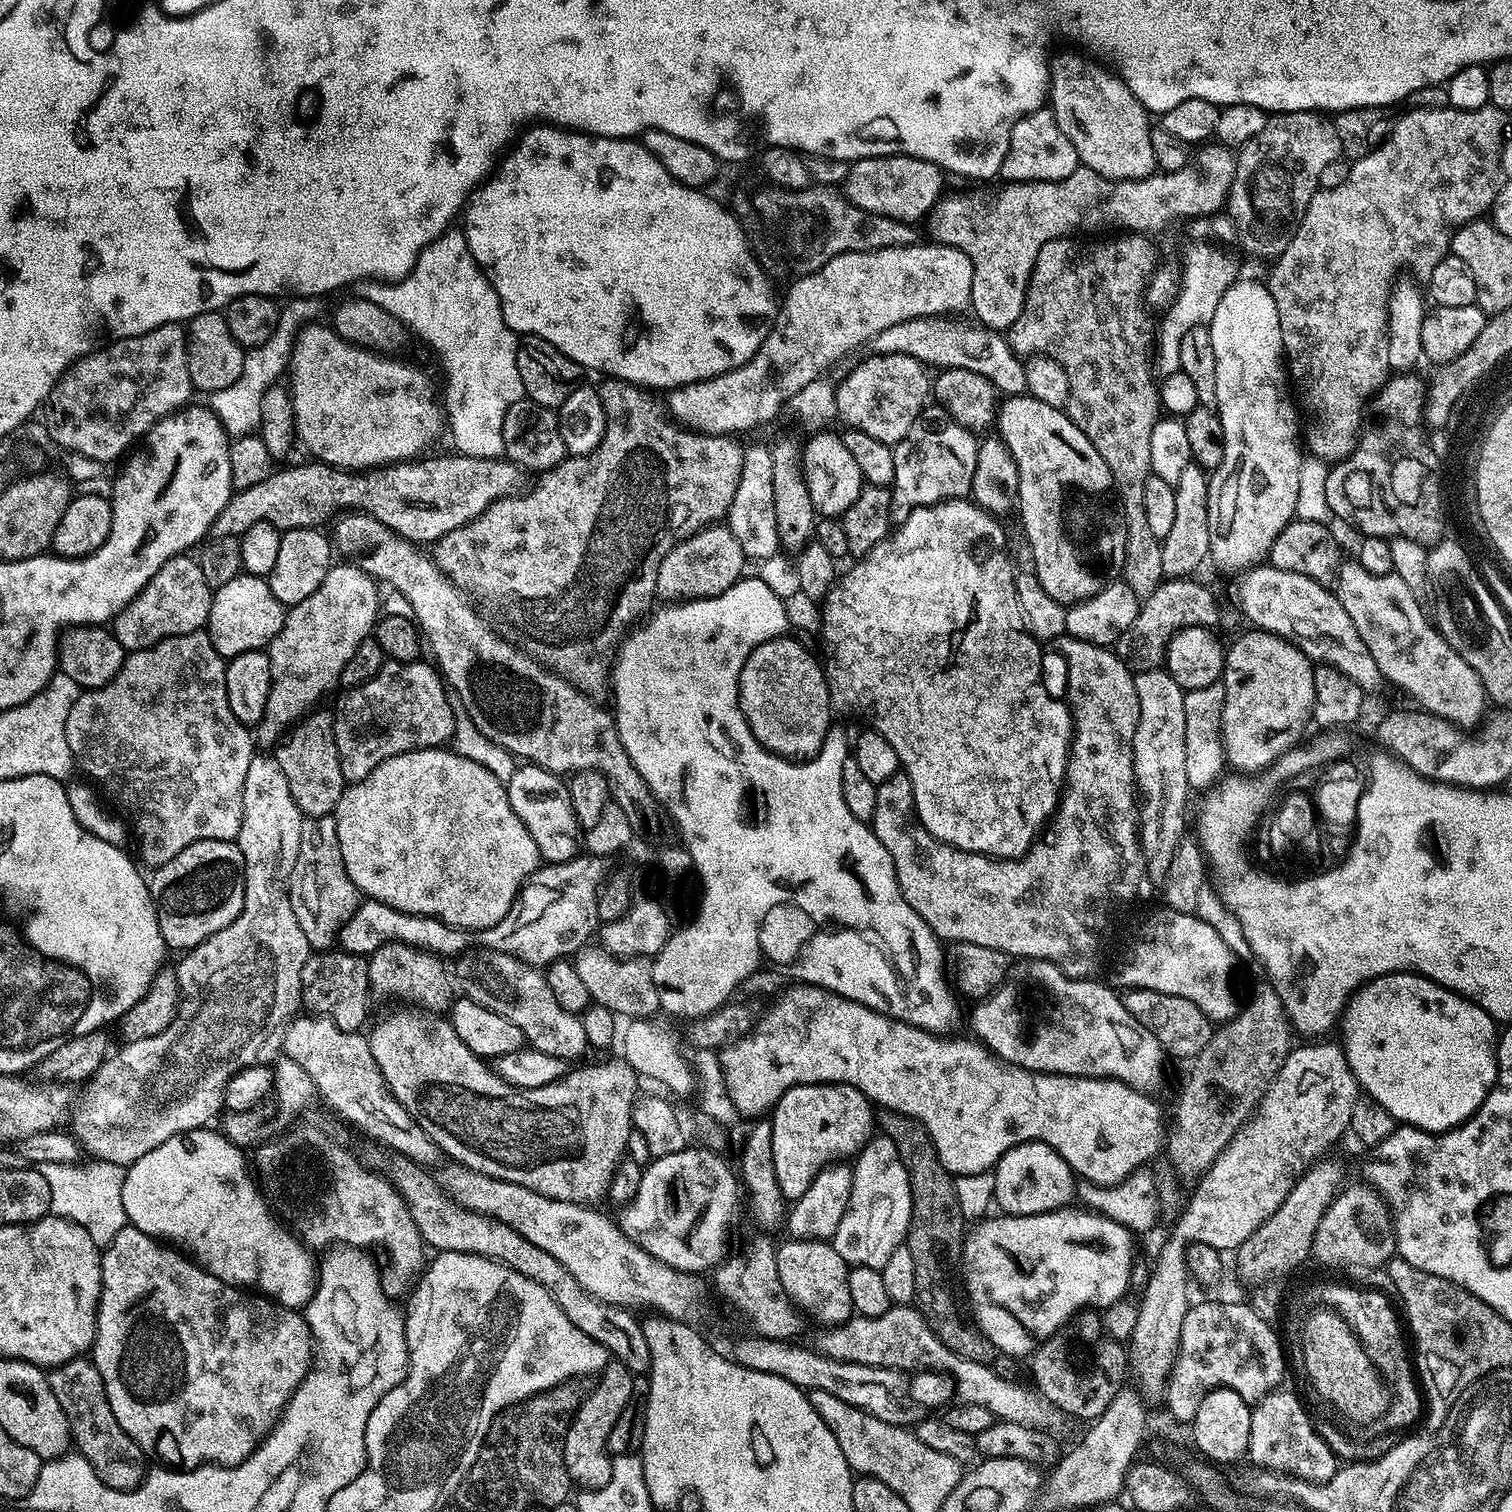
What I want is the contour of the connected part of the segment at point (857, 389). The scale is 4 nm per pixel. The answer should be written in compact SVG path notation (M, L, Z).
M887 353L885 356L868 354L866 355L864 361L861 364L856 364L848 372L848 377L845 378L841 384L837 383L835 385L836 400L837 400L837 412L836 415L842 421L845 420L845 425L848 428L853 428L854 430L862 430L862 434L871 434L873 438L878 438L878 442L886 442L887 444L896 445L902 438L906 438L906 434L914 426L914 422L919 420L925 407L926 401L924 399L929 399L930 396L930 376L928 376L924 371L926 371L925 365L915 360L914 357L903 356L902 353Z

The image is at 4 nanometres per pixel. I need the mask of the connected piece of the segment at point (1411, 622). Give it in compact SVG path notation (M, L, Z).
M1346 562L1334 581L1334 591L1387 683L1389 680L1406 695L1413 696L1423 711L1446 718L1465 730L1481 721L1486 697L1478 674L1444 641L1439 628L1420 609L1421 601L1402 578L1395 574L1369 574L1360 564Z

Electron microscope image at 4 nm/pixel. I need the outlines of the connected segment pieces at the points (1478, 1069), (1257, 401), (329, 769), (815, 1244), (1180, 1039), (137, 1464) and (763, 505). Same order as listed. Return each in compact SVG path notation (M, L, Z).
M1415 970L1407 972L1387 972L1385 976L1379 976L1369 980L1366 984L1361 984L1351 996L1348 997L1347 1004L1344 1005L1344 1011L1338 1021L1340 1028L1339 1043L1344 1050L1344 1057L1354 1074L1357 1085L1367 1095L1374 1097L1401 1125L1410 1128L1421 1128L1423 1132L1448 1132L1456 1128L1465 1120L1468 1120L1476 1113L1485 1096L1493 1086L1494 1073L1496 1070L1496 1041L1498 1039L1498 1024L1479 1004L1469 1000L1467 996L1460 996L1457 992L1451 992L1449 988L1443 988L1441 984L1436 984L1430 978L1420 975Z
M1237 279L1230 290L1222 294L1222 302L1218 302L1218 310L1214 310L1214 318L1207 325L1210 342L1214 342L1214 359L1218 361L1218 402L1215 411L1220 413L1224 431L1224 457L1208 476L1208 554L1211 563L1216 563L1222 571L1238 574L1263 565L1269 559L1278 534L1282 534L1286 525L1292 523L1296 515L1302 459L1302 424L1298 419L1297 405L1290 395L1278 306L1274 306L1267 283L1244 279Z
M313 711L299 721L283 737L282 743L274 752L274 759L278 762L282 774L286 774L290 794L298 810L306 818L333 815L346 787L338 746L332 729L333 713L320 711Z
M785 1239L784 1245L776 1248L776 1261L778 1262L778 1278L782 1282L782 1290L788 1299L796 1306L805 1317L808 1316L816 1324L823 1326L839 1326L851 1320L854 1313L850 1302L850 1282L848 1281L848 1269L850 1265L834 1250L831 1242L822 1240L794 1240Z
M1129 988L1122 996L1126 1010L1134 1014L1134 1018L1164 1048L1169 1057L1177 1056L1180 1060L1191 1062L1195 1060L1197 1054L1206 1047L1206 1042L1210 1042L1214 1031L1213 1021L1209 1020L1190 998L1178 998L1178 994L1162 994L1158 990L1146 990L1145 988Z
M77 1358L65 1364L57 1364L47 1373L47 1378L50 1390L54 1390L54 1398L58 1398L58 1406L62 1406L70 1422L73 1445L79 1455L90 1462L102 1483L119 1492L131 1492L133 1488L140 1487L146 1475L145 1454L138 1442L134 1442L134 1438L130 1438L130 1434L118 1426L114 1410L110 1410L110 1402L106 1398L102 1374L98 1374L91 1359Z
M744 448L742 474L738 478L738 490L726 517L726 527L733 532L734 538L749 561L761 562L780 552L778 542L778 522L774 522L774 462L771 451L765 448Z

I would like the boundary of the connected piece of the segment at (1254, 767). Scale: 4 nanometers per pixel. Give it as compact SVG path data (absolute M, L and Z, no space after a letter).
M1247 630L1233 644L1227 645L1224 653L1222 683L1226 690L1224 703L1224 754L1233 769L1246 774L1270 768L1285 754L1301 743L1300 735L1312 720L1312 708L1316 705L1314 694L1314 667L1308 655L1297 648L1291 640L1284 640L1273 632Z

